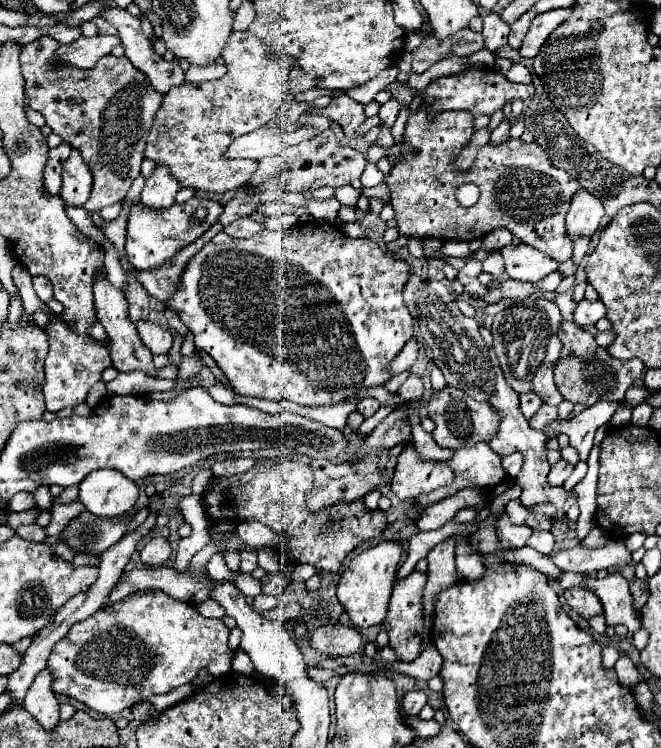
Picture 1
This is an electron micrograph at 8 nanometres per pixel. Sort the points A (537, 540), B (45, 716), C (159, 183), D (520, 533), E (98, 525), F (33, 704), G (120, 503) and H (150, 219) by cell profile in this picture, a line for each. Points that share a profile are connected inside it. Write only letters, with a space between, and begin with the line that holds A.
A
B F
C
D
E
G
H

